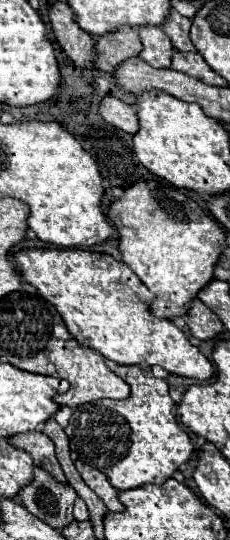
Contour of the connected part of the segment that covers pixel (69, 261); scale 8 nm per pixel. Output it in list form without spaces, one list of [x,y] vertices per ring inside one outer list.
[[[22,250],[16,254],[16,268],[20,276],[38,288],[38,292],[52,300],[60,316],[64,318],[70,334],[80,340],[80,344],[86,344],[100,352],[104,358],[132,366],[132,364],[144,364],[144,366],[162,366],[172,374],[194,378],[200,382],[206,382],[214,374],[212,362],[184,336],[182,330],[176,328],[170,320],[160,320],[152,316],[150,304],[154,300],[154,294],[142,284],[142,280],[124,264],[114,260],[108,254],[90,252],[90,250]]]

